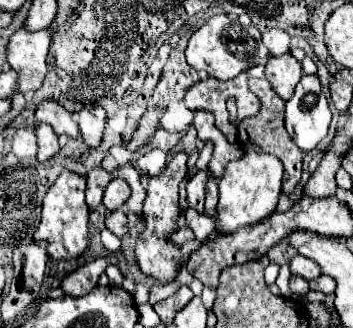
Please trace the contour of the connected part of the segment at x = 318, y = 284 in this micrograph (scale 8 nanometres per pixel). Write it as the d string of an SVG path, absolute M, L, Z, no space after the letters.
M319 275L317 279L309 281L309 287L313 291L323 291L327 295L333 295L333 291L335 291L335 279L331 279L329 275Z

